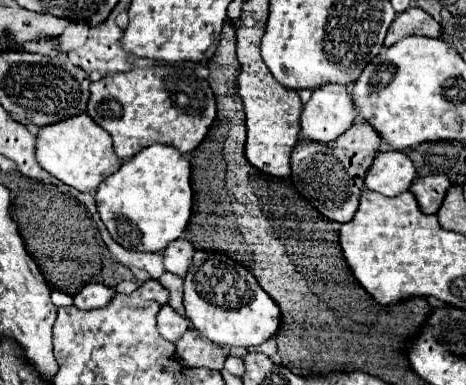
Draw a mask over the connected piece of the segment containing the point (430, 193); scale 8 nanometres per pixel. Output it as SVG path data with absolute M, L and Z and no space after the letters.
M430 174L426 178L416 178L410 186L410 192L418 200L418 206L424 214L436 214L448 188L450 188L448 176Z

